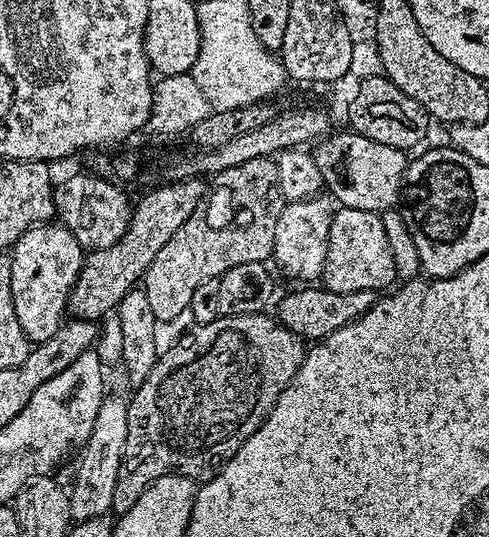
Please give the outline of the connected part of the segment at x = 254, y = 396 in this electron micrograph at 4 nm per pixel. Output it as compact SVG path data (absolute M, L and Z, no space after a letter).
M261 311L252 314L221 316L212 323L194 325L183 334L170 351L159 356L158 362L152 367L152 375L148 375L148 379L133 390L134 398L131 396L128 401L128 439L124 442L124 459L120 463L120 475L116 479L116 491L112 495L110 504L111 510L115 514L121 515L132 511L132 503L136 503L136 499L140 499L142 492L153 481L161 477L188 477L195 483L210 481L218 474L219 469L225 465L226 461L232 459L232 455L236 455L238 448L266 422L272 407L276 407L276 399L280 399L284 387L288 387L288 383L292 383L292 375L296 375L307 351L307 346L302 338L297 337L292 331L288 331L288 327L281 325L277 316L270 314L269 317L267 313Z

